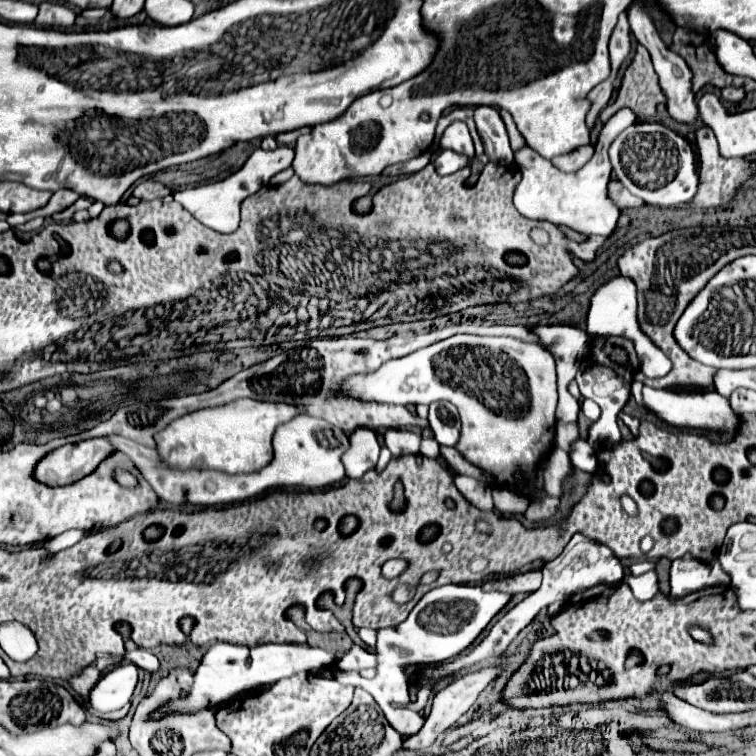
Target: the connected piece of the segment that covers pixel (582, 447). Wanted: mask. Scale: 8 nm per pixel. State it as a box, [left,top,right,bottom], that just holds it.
[569,439,597,473]

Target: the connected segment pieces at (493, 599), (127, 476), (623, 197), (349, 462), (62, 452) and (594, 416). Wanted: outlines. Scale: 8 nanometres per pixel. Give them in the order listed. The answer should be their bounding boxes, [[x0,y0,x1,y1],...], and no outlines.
[[329,585,511,737],[113,469,137,489],[607,179,645,209],[343,429,381,479],[35,439,113,487],[581,399,601,421]]

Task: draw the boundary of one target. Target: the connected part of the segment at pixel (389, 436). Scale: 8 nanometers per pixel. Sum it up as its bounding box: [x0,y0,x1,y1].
[385,429,421,457]

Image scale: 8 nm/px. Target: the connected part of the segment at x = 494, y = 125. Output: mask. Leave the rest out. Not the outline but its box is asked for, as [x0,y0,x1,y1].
[473,107,513,165]

